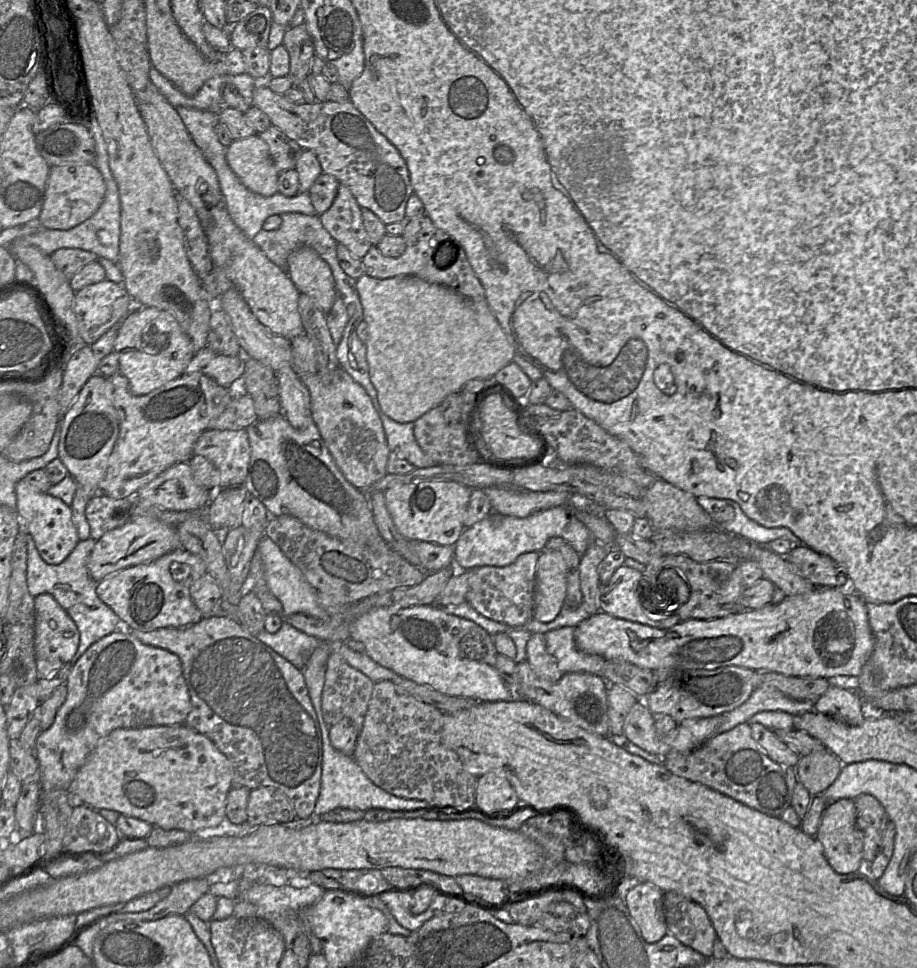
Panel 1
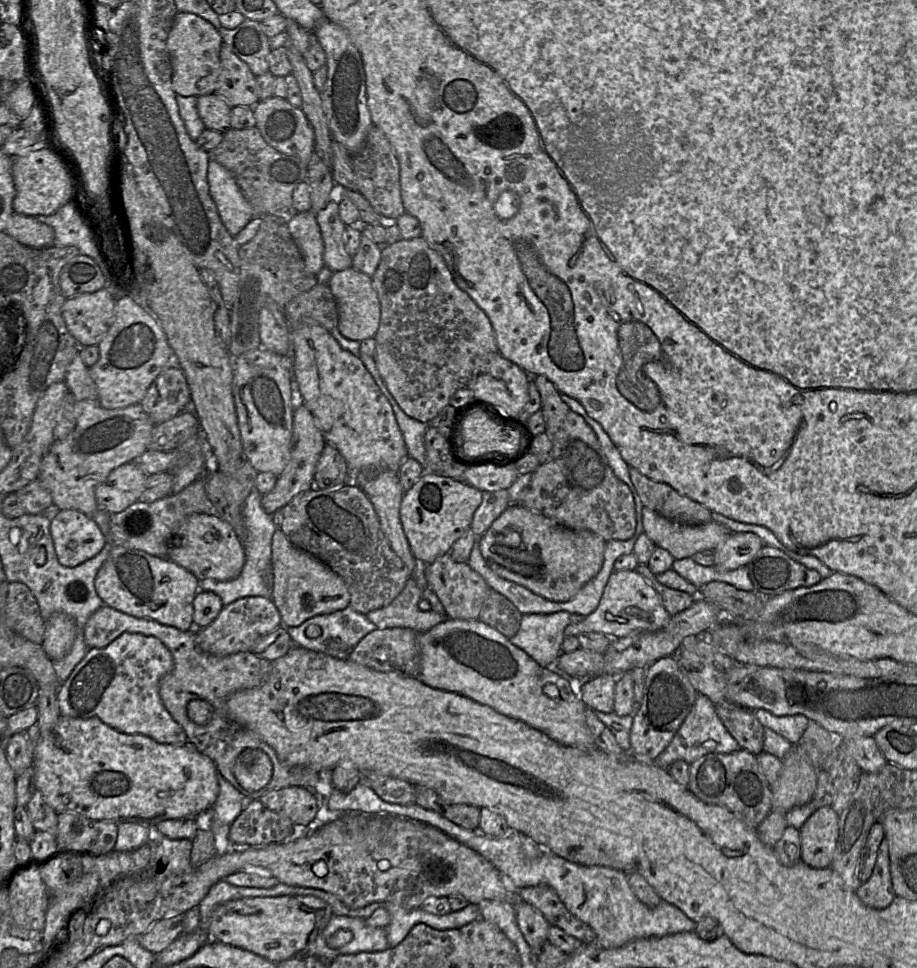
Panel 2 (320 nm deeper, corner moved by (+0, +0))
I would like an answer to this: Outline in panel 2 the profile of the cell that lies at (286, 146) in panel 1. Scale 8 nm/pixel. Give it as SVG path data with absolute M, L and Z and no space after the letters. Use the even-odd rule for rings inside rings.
M256 127L227 130L222 142L208 155L209 160L220 163L234 176L256 216L275 215L288 223L296 215L292 193L299 183L306 181L308 165L271 147Z

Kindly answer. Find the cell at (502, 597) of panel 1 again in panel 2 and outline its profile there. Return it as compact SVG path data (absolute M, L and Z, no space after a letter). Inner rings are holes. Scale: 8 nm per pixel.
M450 554L439 557L431 564L426 564L425 576L427 580L427 588L433 591L440 599L446 615L449 619L457 620L477 620L485 600L491 590L487 582L467 563L455 562Z

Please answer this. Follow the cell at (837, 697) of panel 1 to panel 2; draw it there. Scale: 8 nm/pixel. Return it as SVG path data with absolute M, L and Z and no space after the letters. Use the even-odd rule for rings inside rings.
M874 737L844 739L842 741L863 772L878 772L888 763Z

